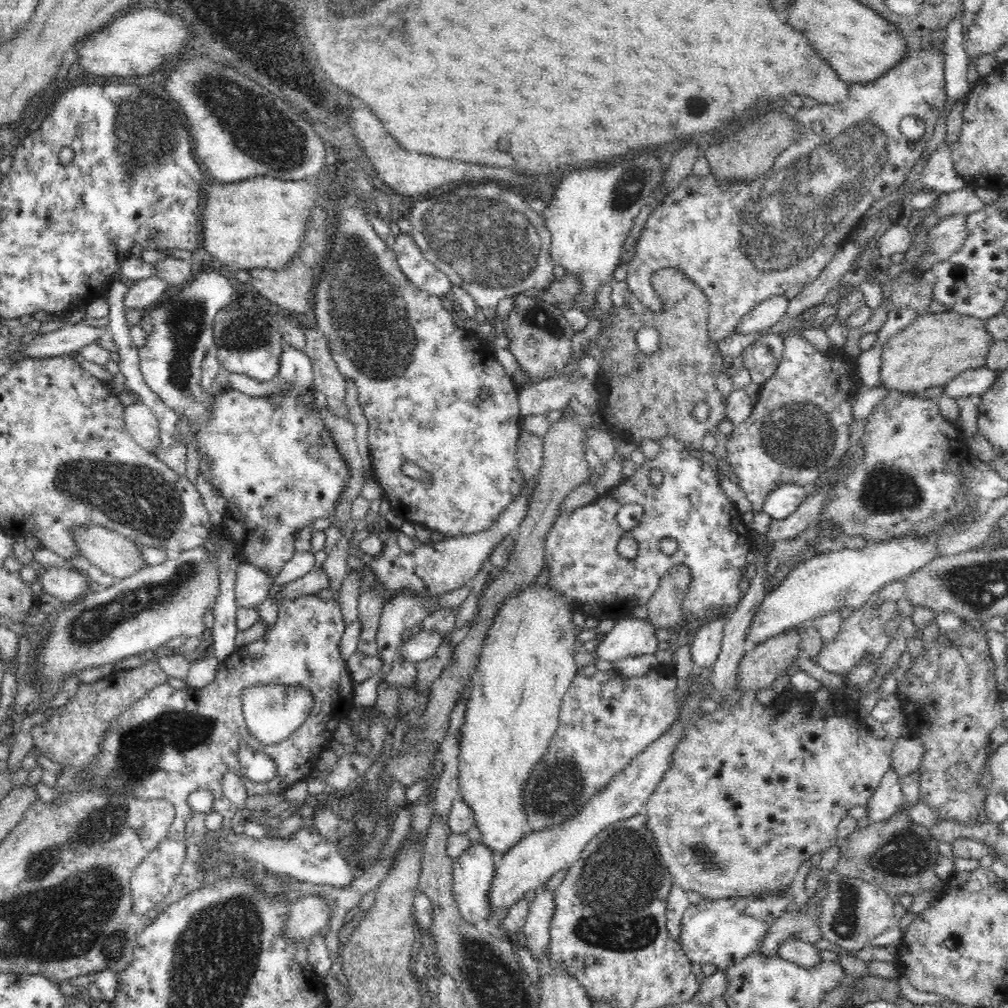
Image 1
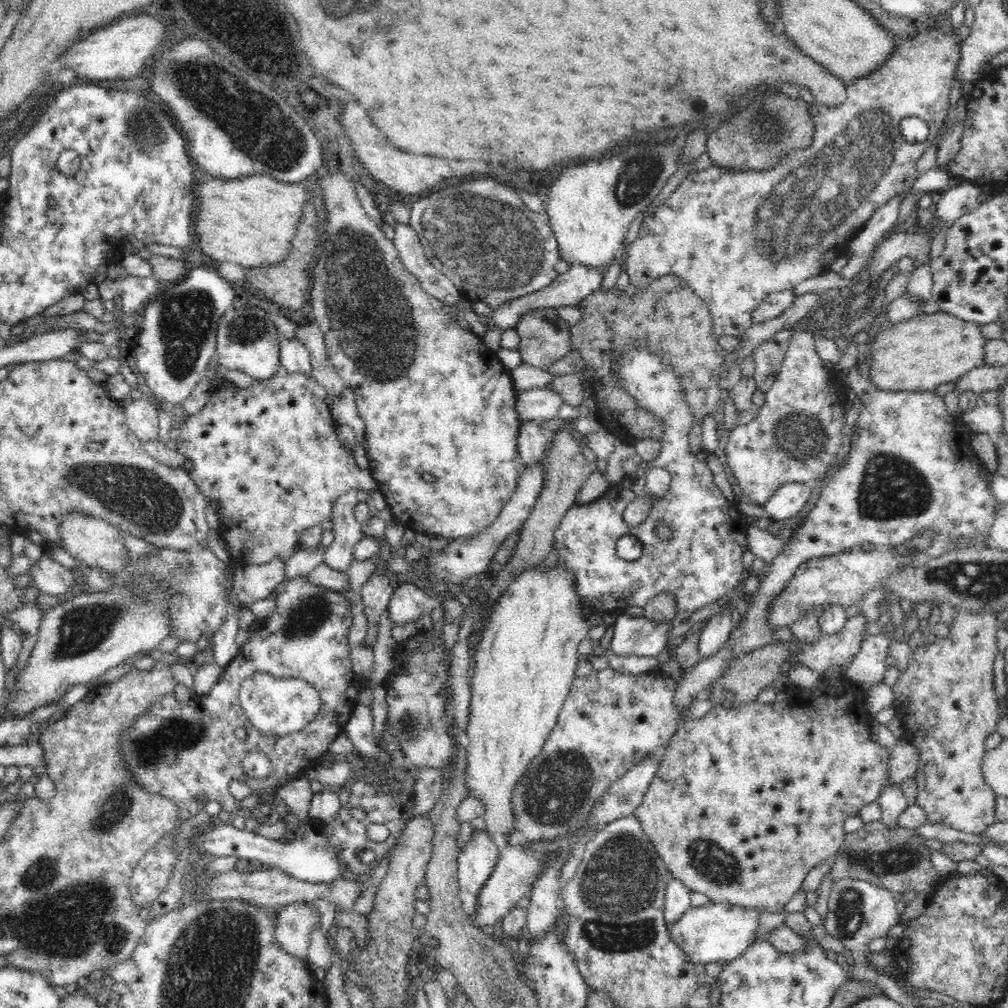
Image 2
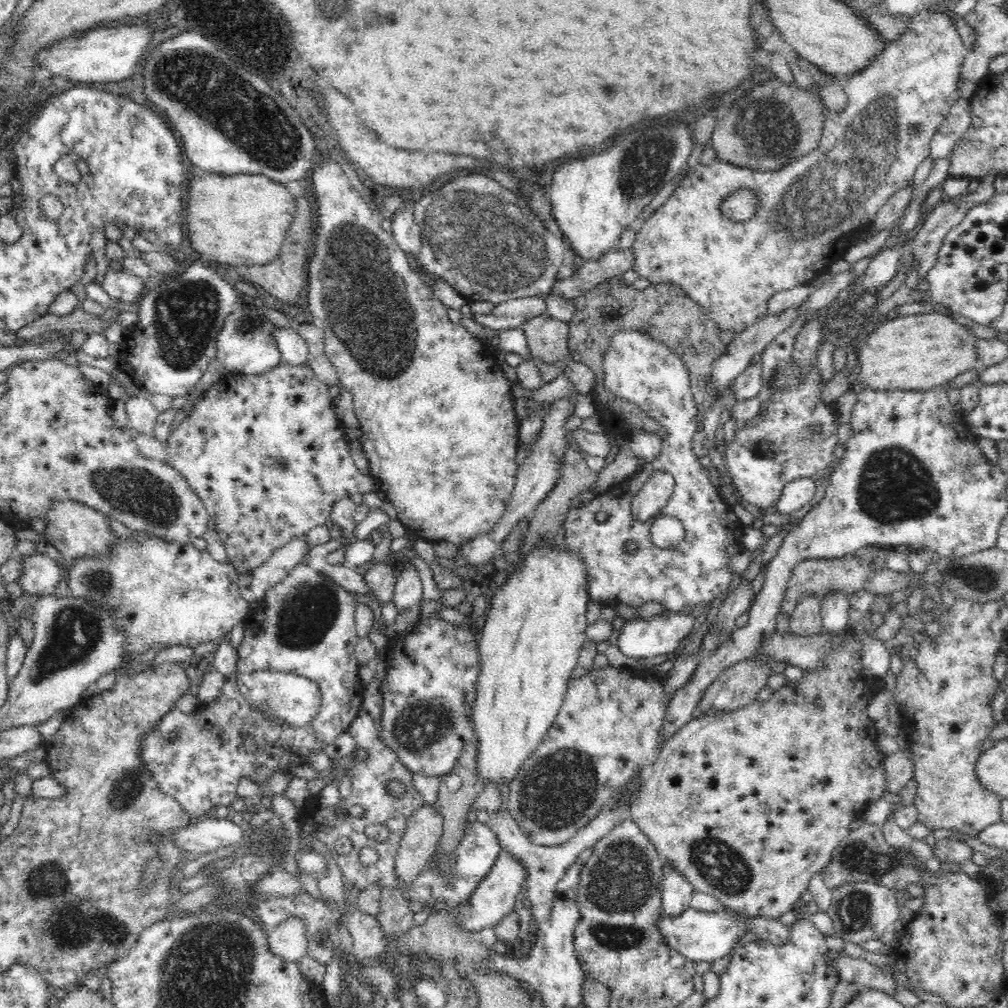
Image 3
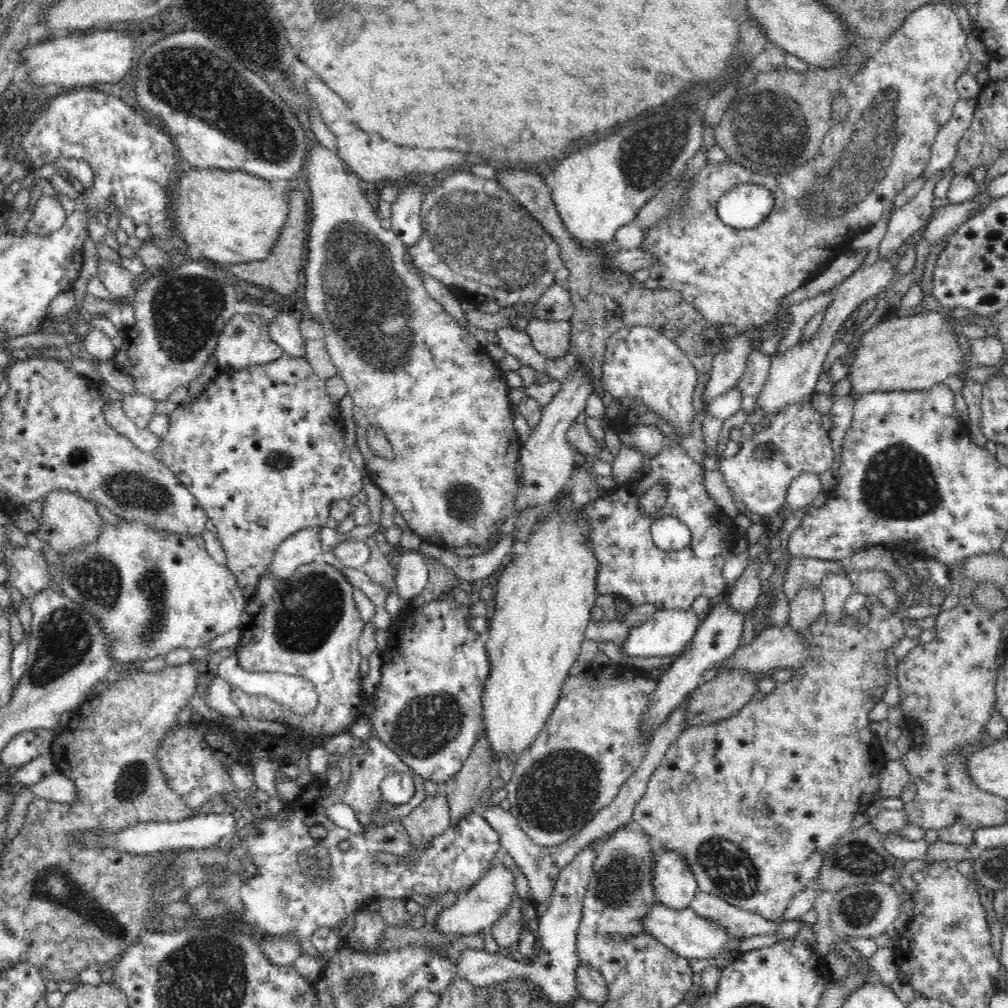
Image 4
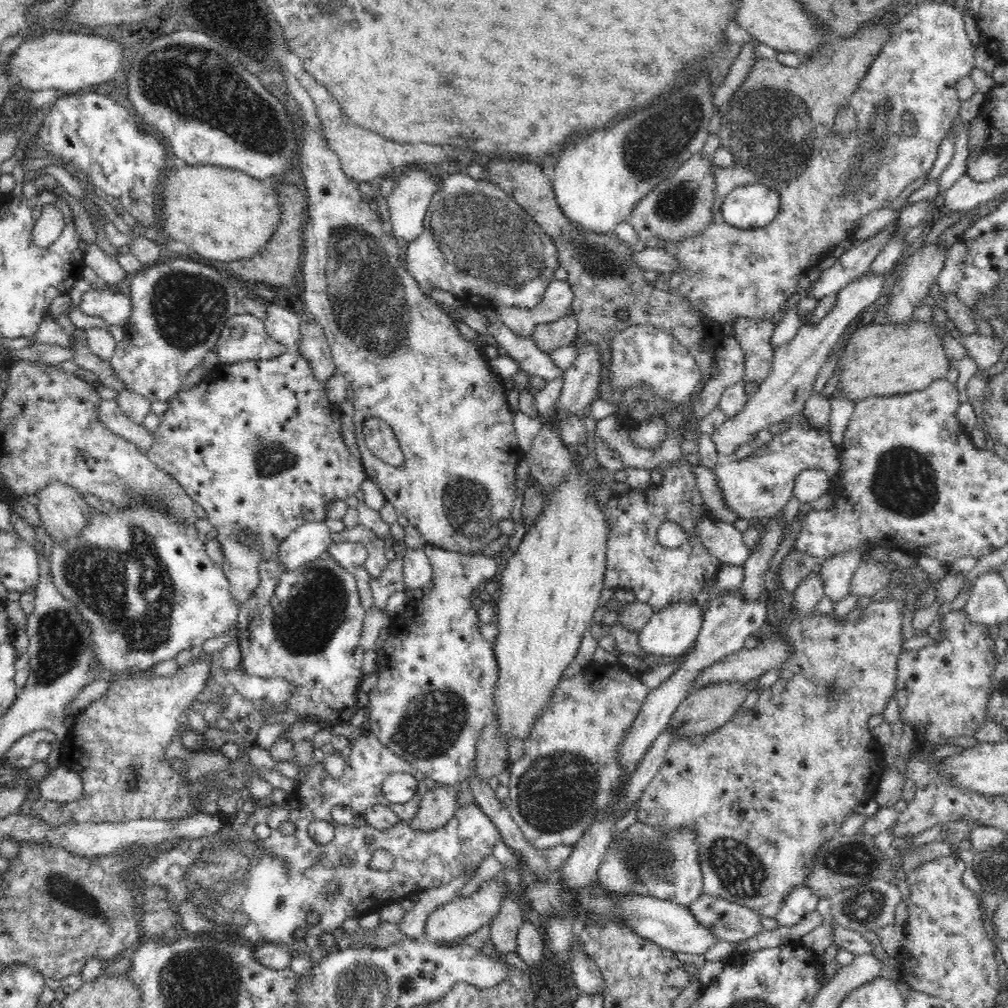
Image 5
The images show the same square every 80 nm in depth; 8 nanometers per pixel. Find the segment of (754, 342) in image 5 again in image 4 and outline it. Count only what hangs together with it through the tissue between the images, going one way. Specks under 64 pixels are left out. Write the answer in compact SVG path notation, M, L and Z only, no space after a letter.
M756 340L746 366L746 372L743 377L735 384L743 396L756 397L760 390L762 390L766 379L769 375L769 368L771 367L770 355L760 353L761 343L764 340Z

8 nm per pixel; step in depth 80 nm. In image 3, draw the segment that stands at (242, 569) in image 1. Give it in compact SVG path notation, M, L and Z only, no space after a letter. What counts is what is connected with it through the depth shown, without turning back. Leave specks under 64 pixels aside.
M306 536L288 542L286 546L274 551L270 560L263 563L251 575L239 576L238 586L241 595L249 602L254 603L264 598L266 590L287 578L294 568L302 565L304 558L310 554L310 545Z

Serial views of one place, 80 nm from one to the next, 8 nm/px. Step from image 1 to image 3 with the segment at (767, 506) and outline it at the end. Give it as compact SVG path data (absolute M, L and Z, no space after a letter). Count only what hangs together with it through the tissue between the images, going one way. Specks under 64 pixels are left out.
M798 478L784 487L784 492L778 498L771 511L780 514L792 514L804 508L816 493L814 478Z

